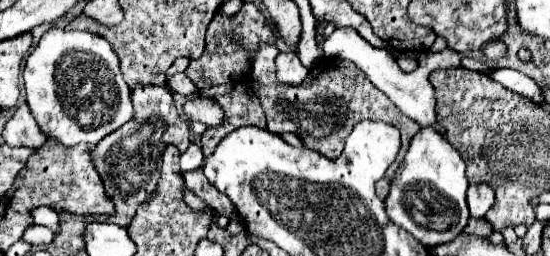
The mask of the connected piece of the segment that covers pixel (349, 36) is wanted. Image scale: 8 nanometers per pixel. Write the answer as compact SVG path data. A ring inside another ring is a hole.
M340 27L336 29L326 41L324 41L324 55L326 57L336 57L354 63L366 79L374 87L378 87L404 115L414 119L418 125L428 127L436 125L436 113L434 113L434 87L430 83L430 73L436 69L450 69L450 67L460 67L460 55L456 51L444 49L440 53L420 53L420 65L412 73L404 73L394 57L390 57L384 49L372 47L366 39L362 39L352 27Z

